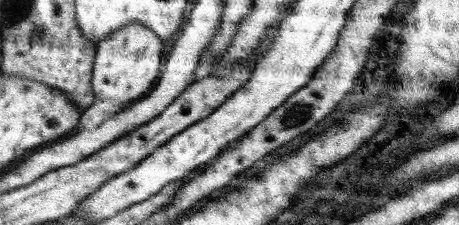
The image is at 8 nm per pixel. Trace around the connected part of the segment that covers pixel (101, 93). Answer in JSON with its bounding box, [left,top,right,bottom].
[92,22,162,110]

